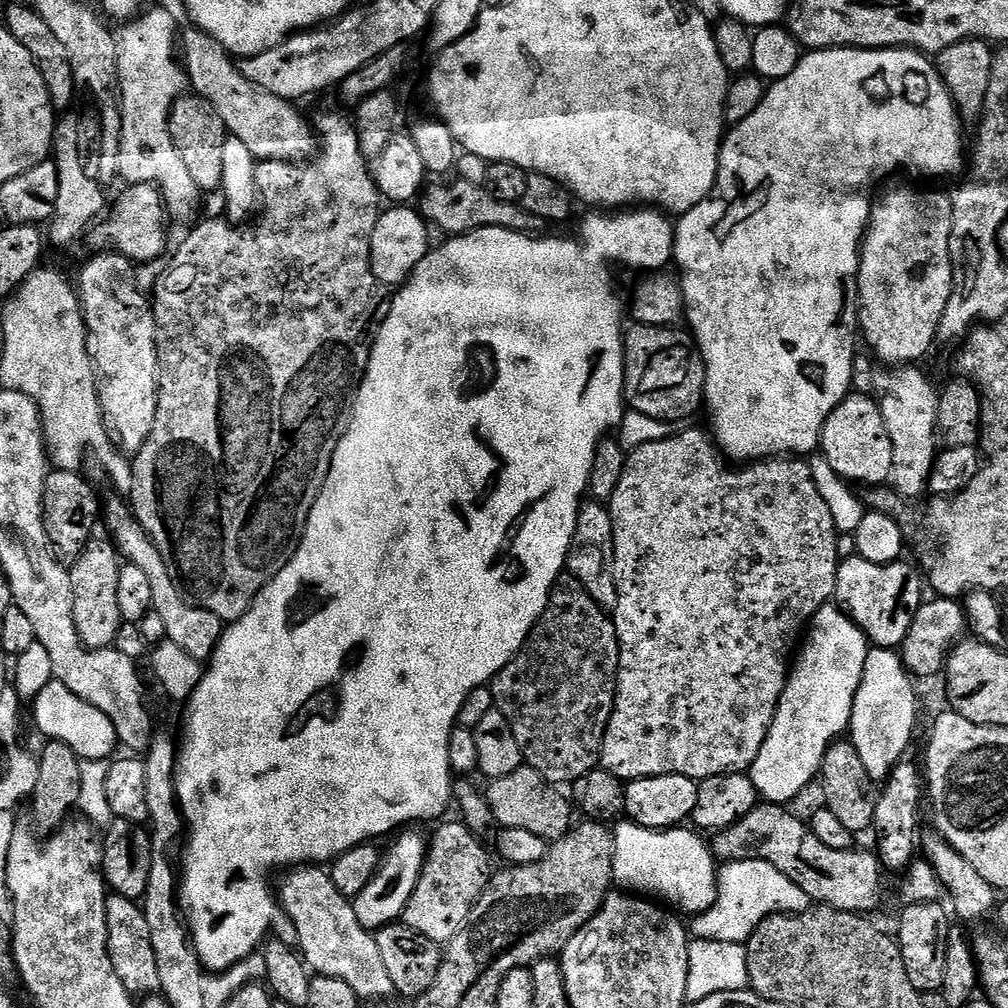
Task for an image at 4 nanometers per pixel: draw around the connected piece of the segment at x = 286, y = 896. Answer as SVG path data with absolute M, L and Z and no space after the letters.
M297 866L285 876L288 877L281 882L280 892L278 888L278 904L283 915L285 912L292 919L295 943L309 969L318 976L342 978L342 982L346 982L346 986L364 1002L375 996L393 995L394 989L382 956L378 954L375 935L358 922L352 900L334 886L331 875L320 866Z

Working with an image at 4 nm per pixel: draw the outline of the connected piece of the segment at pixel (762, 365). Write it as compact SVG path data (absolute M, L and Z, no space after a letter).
M822 48L809 51L801 55L800 61L786 78L775 81L765 91L764 97L760 99L760 104L742 122L731 125L727 129L724 142L720 146L720 161L718 162L718 174L716 175L716 185L710 190L710 194L694 210L684 213L679 217L676 229L676 251L674 253L675 267L680 267L678 279L680 288L684 291L684 311L686 313L686 324L694 337L694 343L699 351L700 357L704 359L704 404L708 416L712 419L711 435L718 445L721 453L732 462L755 462L779 457L781 454L795 454L804 458L815 453L820 448L820 435L824 429L826 418L830 418L833 410L853 391L851 384L851 370L854 368L854 360L858 353L858 300L856 291L856 275L860 269L860 250L864 242L864 231L868 228L868 219L872 213L872 201L874 199L874 189L877 187L876 176L884 180L887 176L895 174L899 168L905 168L908 172L917 172L920 176L956 176L959 177L966 168L966 144L964 148L964 136L960 133L962 121L956 110L956 103L952 100L952 95L946 90L942 78L938 74L935 63L925 53L917 52L915 48Z

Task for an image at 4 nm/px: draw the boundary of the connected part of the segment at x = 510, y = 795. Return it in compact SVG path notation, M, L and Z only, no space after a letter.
M521 766L514 770L514 774L506 774L506 778L498 778L487 786L486 799L492 811L492 819L500 828L530 830L530 834L538 834L538 838L555 842L561 840L573 827L574 808L569 797L564 797L557 785L548 783L533 768Z

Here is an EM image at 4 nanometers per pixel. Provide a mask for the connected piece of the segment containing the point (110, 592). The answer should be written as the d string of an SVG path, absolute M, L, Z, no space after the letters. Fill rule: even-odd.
M93 538L82 550L82 554L71 565L72 573L72 617L80 635L80 643L86 648L111 648L122 623L118 610L118 574L122 557L111 539Z

